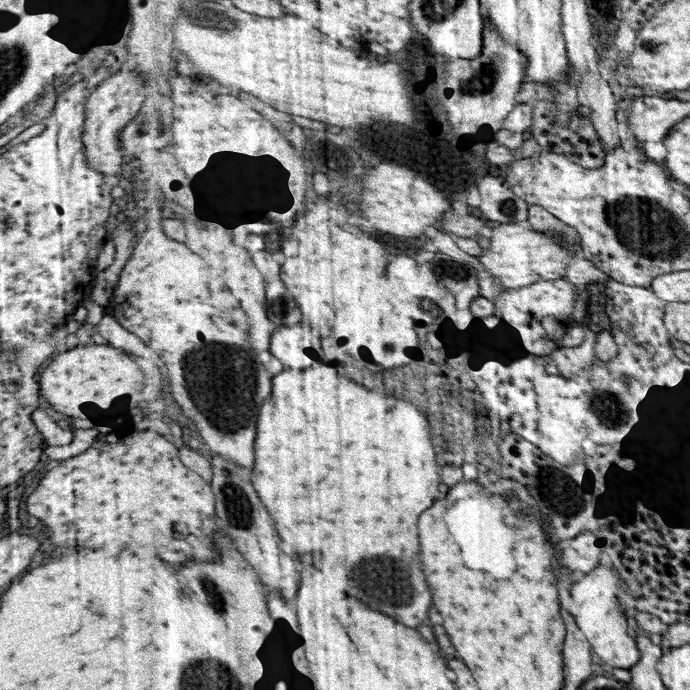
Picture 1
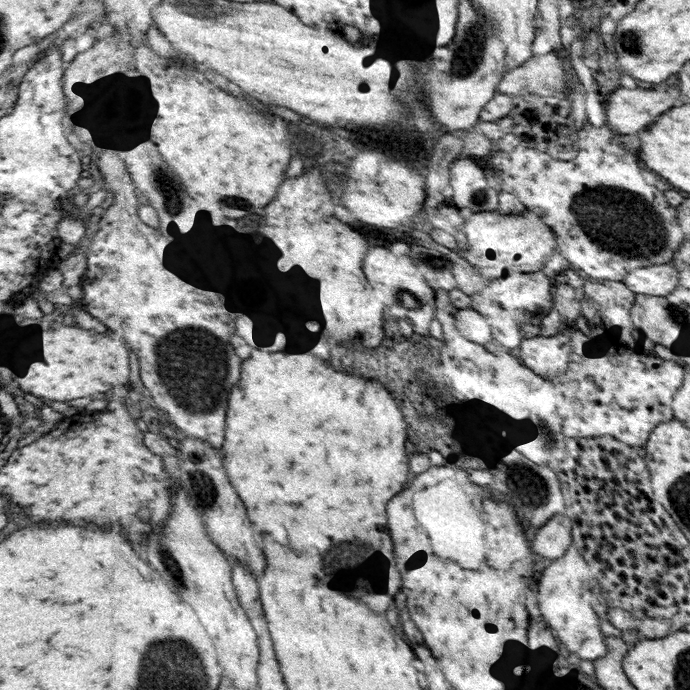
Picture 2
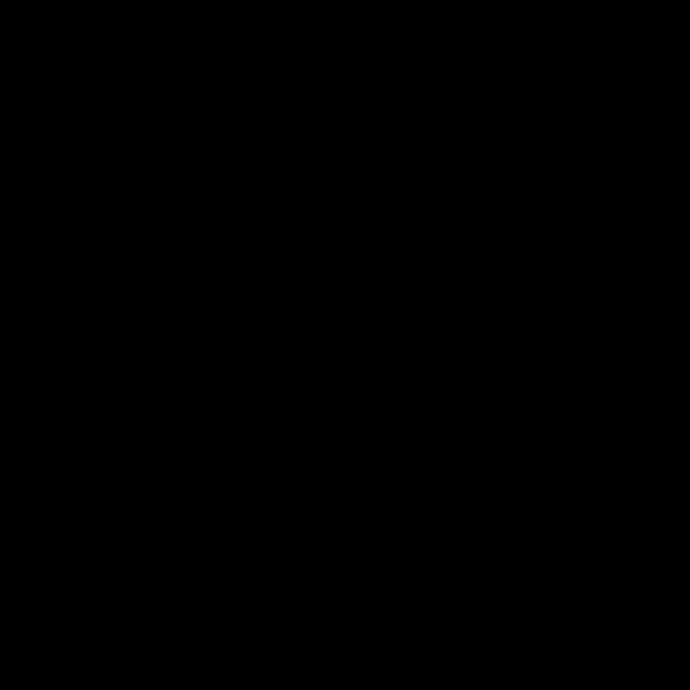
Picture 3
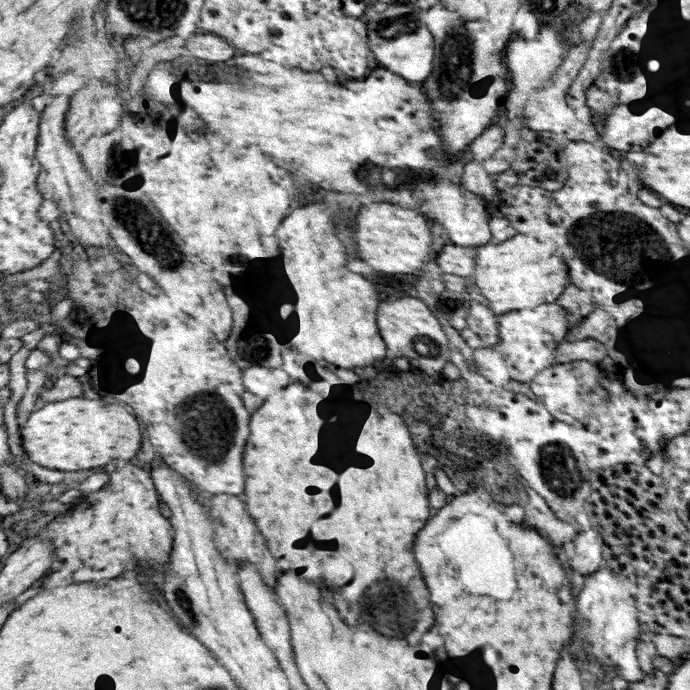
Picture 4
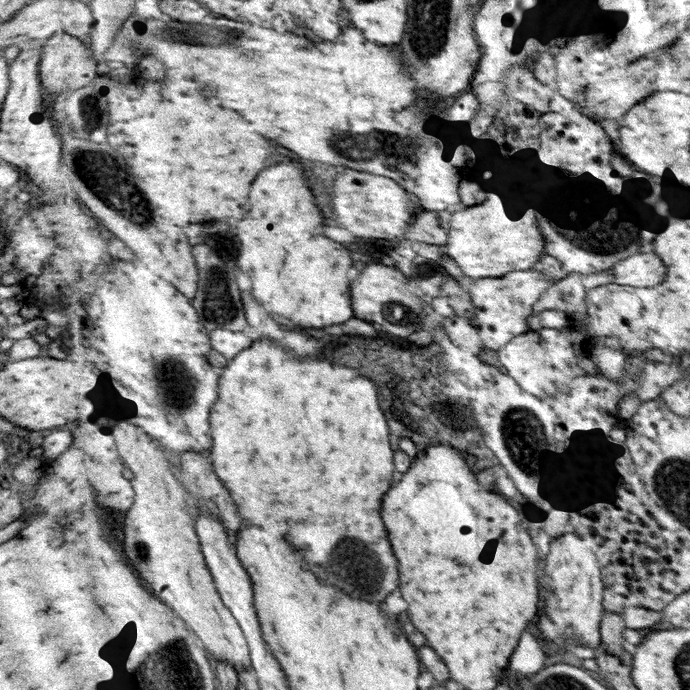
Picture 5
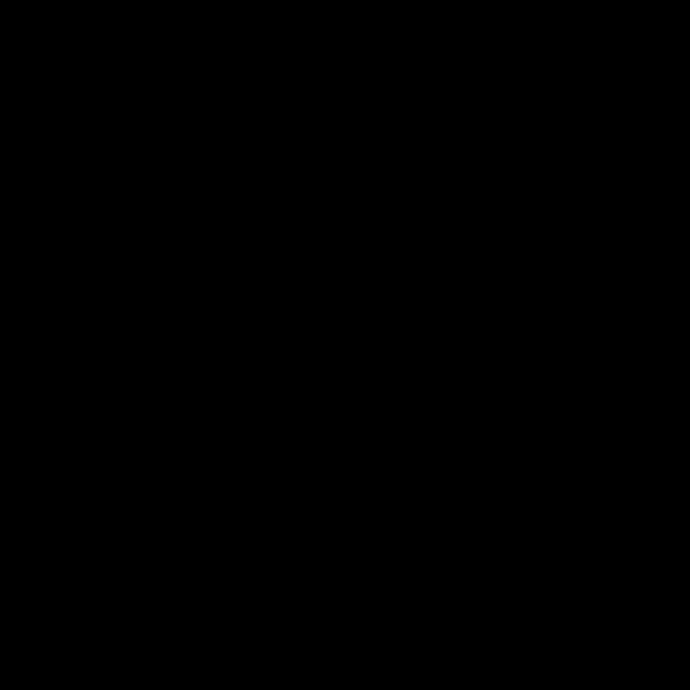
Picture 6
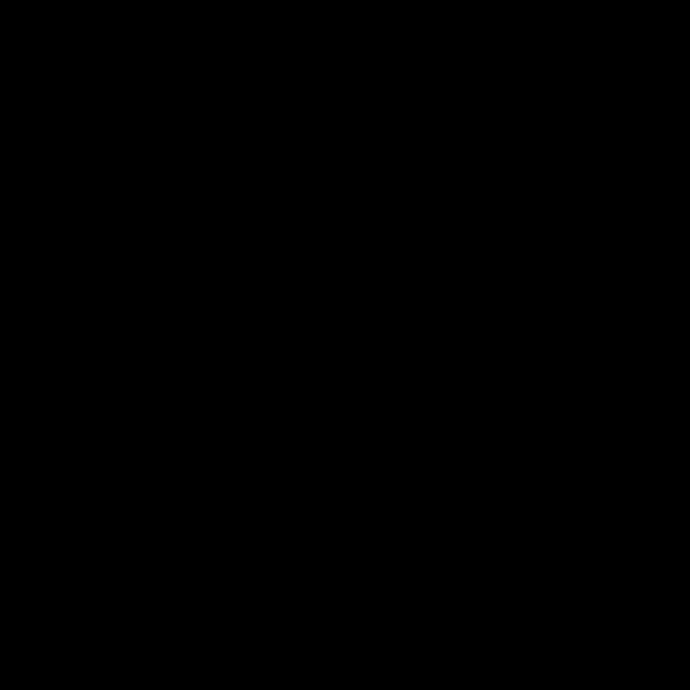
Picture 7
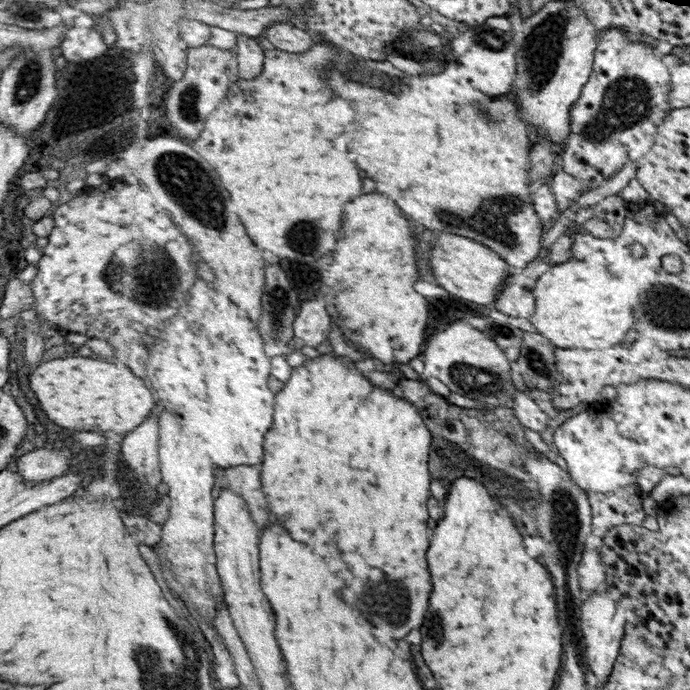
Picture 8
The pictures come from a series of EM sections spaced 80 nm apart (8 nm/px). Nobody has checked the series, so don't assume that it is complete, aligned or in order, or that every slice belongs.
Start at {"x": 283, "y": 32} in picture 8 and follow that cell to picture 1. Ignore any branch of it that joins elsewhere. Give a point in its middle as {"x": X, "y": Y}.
{"x": 257, "y": 1}

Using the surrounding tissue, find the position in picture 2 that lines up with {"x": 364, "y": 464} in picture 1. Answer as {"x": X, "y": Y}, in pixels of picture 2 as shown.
{"x": 328, "y": 451}

